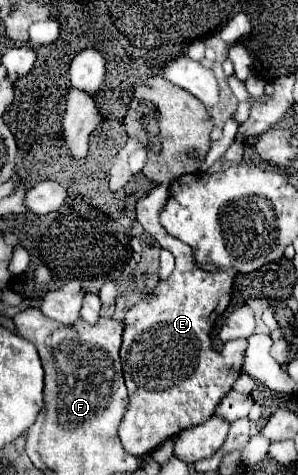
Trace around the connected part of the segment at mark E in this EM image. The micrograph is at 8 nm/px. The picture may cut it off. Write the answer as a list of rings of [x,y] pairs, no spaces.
[[[157,186],[151,190],[149,196],[137,202],[137,220],[143,226],[145,234],[153,236],[157,244],[165,250],[169,250],[175,256],[175,270],[167,280],[163,280],[149,296],[139,300],[135,306],[131,306],[125,314],[125,332],[123,332],[123,346],[121,346],[121,364],[123,364],[123,376],[129,390],[129,410],[125,412],[125,418],[119,428],[119,438],[123,448],[135,456],[149,456],[157,446],[161,446],[165,440],[177,436],[181,430],[203,424],[215,414],[215,408],[219,400],[233,388],[233,382],[241,374],[243,356],[247,342],[245,340],[231,340],[223,344],[221,350],[213,348],[211,342],[211,328],[215,320],[225,312],[231,300],[231,284],[233,278],[227,272],[207,272],[201,270],[195,264],[195,258],[181,240],[173,238],[163,230],[159,224],[159,212],[167,202],[167,186]]]

